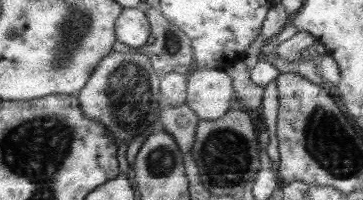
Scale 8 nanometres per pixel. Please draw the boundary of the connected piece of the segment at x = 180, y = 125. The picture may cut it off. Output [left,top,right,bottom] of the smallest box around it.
[159,104,199,154]

